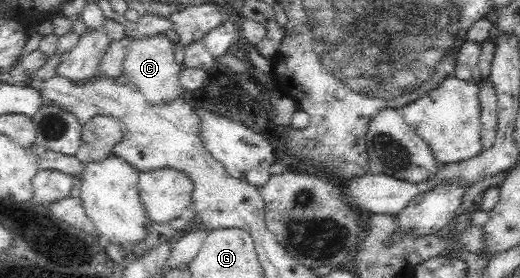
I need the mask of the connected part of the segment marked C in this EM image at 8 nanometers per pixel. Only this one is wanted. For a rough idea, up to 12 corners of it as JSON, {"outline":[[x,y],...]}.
{"outline":[[164,32],[131,39],[123,73],[152,105],[183,90]]}

